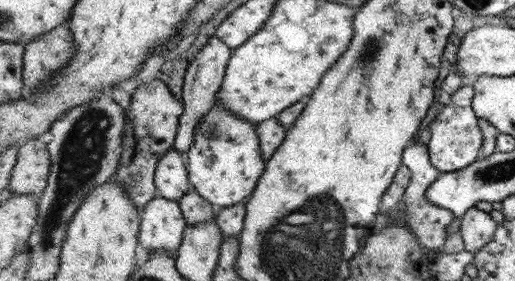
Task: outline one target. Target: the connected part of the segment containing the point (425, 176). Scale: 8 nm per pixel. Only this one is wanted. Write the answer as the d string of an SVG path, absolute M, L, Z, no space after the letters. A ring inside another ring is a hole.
M422 142L414 143L405 149L404 163L410 171L411 179L408 188L405 189L403 201L408 203L408 208L405 209L405 216L401 220L405 221L404 226L409 226L409 230L413 230L419 238L419 244L427 250L427 253L422 253L426 258L432 259L438 249L445 244L447 238L447 226L455 220L455 215L450 210L443 208L433 208L432 203L427 197L428 189L431 188L433 182L440 178L440 172L433 166L429 148L427 144Z

